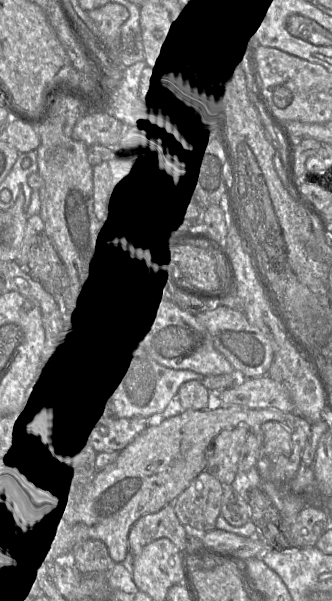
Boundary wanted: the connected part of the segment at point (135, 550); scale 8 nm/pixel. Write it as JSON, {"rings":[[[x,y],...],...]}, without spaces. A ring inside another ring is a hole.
{"rings":[[[172,505],[163,507],[159,512],[141,517],[132,526],[128,536],[129,553],[138,556],[151,542],[166,538],[183,553],[189,545],[185,527],[179,522]]]}

